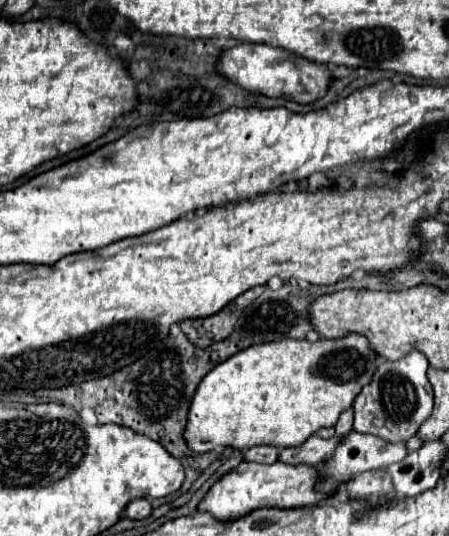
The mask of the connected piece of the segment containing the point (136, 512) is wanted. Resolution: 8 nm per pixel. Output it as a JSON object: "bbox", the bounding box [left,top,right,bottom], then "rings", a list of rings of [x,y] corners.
{"bbox":[125,498,151,520],"rings":[[[139,498],[135,502],[131,502],[127,508],[125,508],[125,516],[131,518],[131,520],[143,520],[143,518],[149,518],[151,516],[151,504],[147,498]]]}

